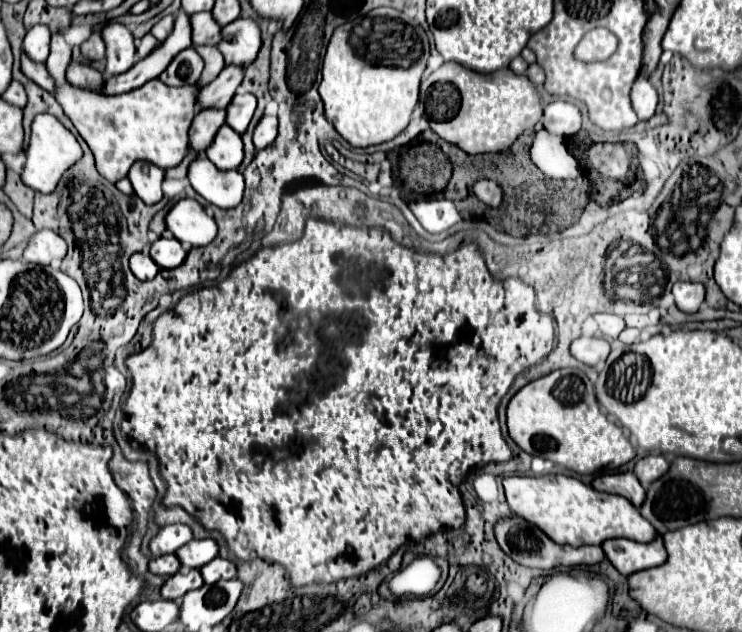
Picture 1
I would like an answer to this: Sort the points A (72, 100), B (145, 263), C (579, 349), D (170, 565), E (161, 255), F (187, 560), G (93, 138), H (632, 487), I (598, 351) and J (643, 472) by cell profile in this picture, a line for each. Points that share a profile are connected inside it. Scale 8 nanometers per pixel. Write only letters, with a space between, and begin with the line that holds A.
A G
B
C I
D
E
F
H
J

